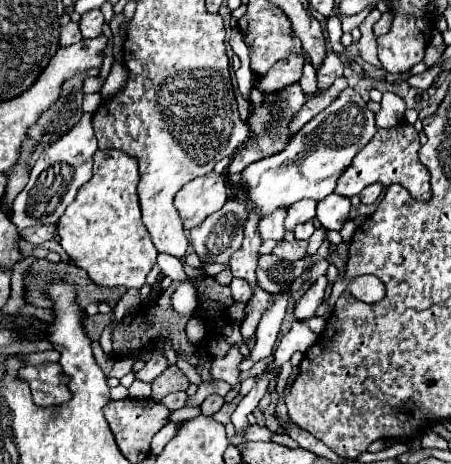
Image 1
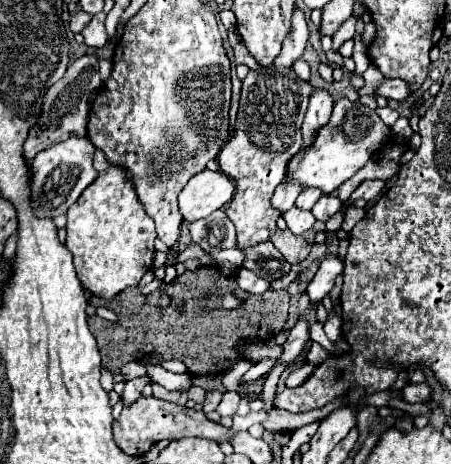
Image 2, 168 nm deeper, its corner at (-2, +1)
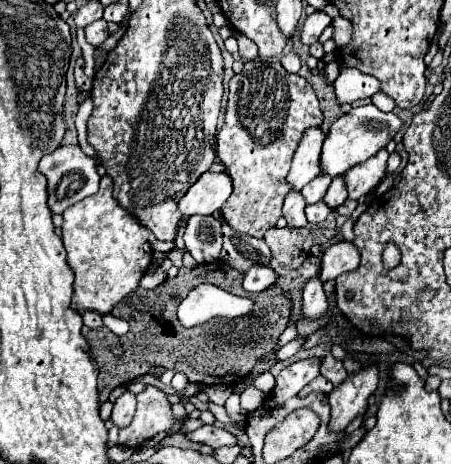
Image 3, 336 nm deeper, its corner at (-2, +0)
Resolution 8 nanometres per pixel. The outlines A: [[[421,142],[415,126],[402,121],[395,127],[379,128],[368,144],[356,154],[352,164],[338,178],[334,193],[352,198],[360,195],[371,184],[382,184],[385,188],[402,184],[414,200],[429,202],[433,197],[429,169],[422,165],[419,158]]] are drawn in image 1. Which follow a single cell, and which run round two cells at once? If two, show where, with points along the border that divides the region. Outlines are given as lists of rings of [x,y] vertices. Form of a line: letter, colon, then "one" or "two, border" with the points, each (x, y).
A: one

